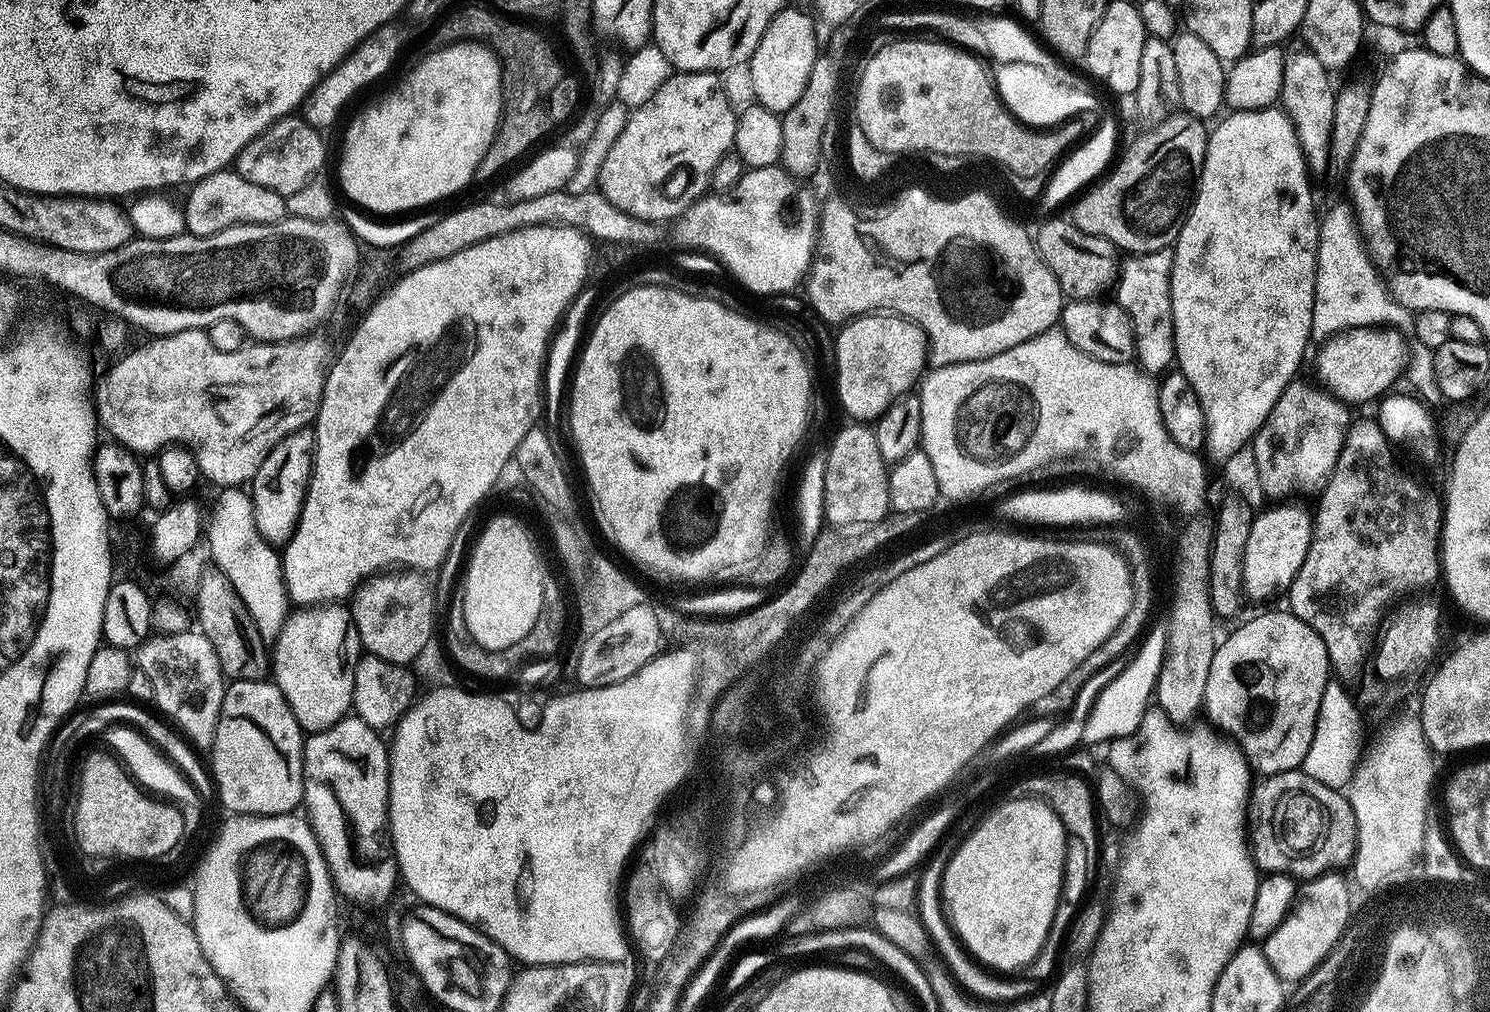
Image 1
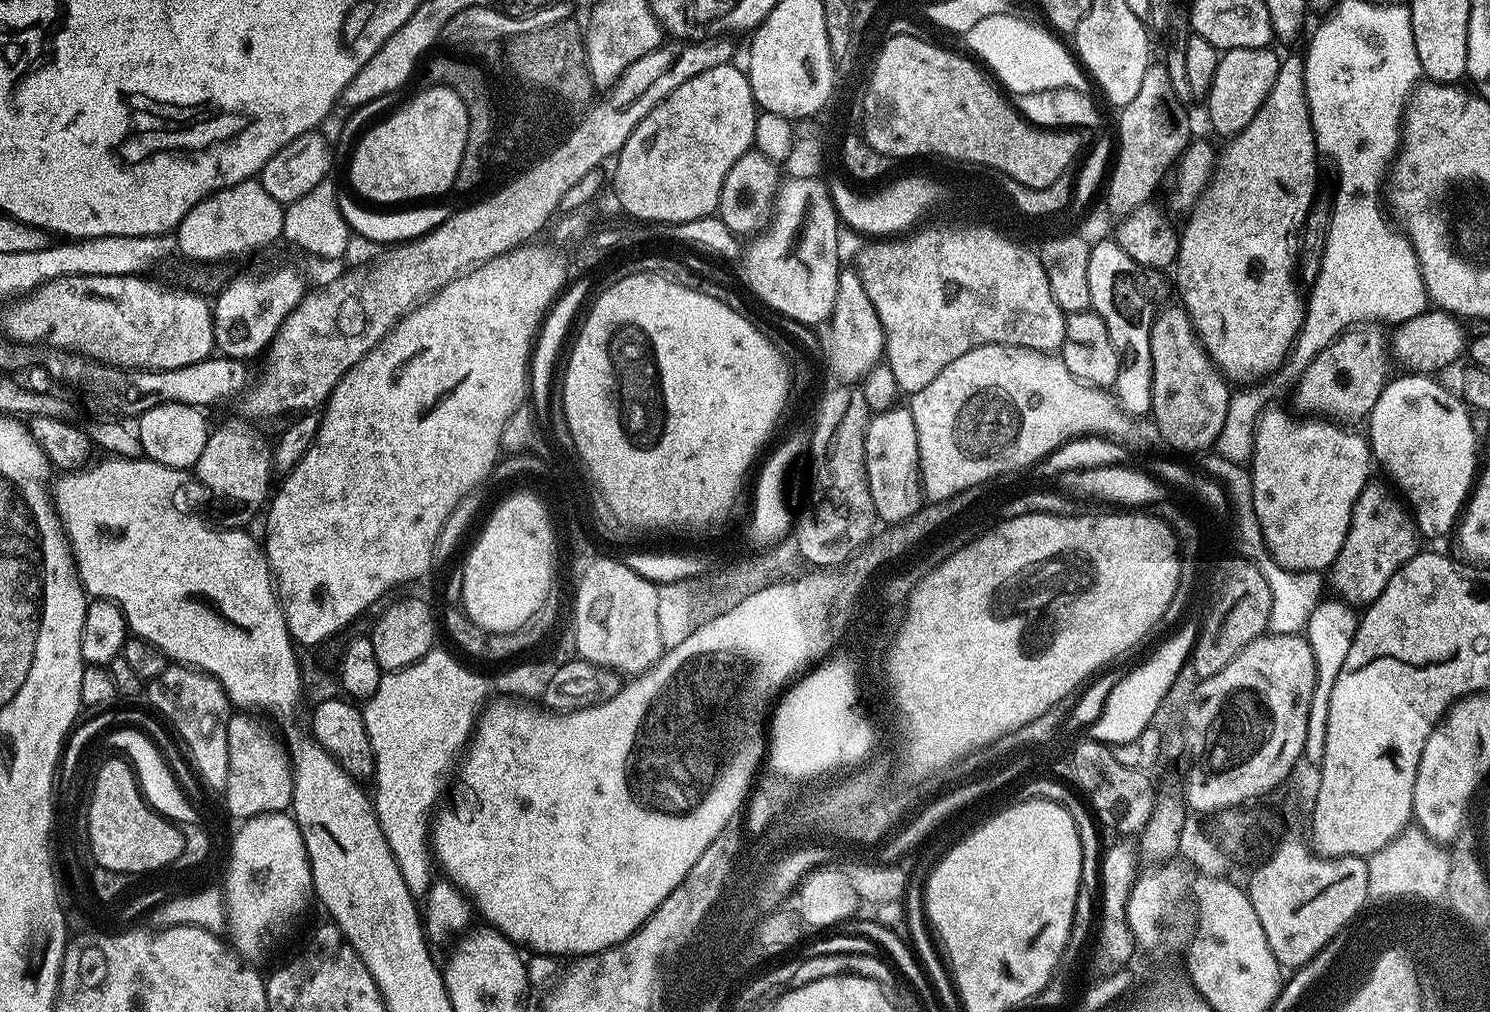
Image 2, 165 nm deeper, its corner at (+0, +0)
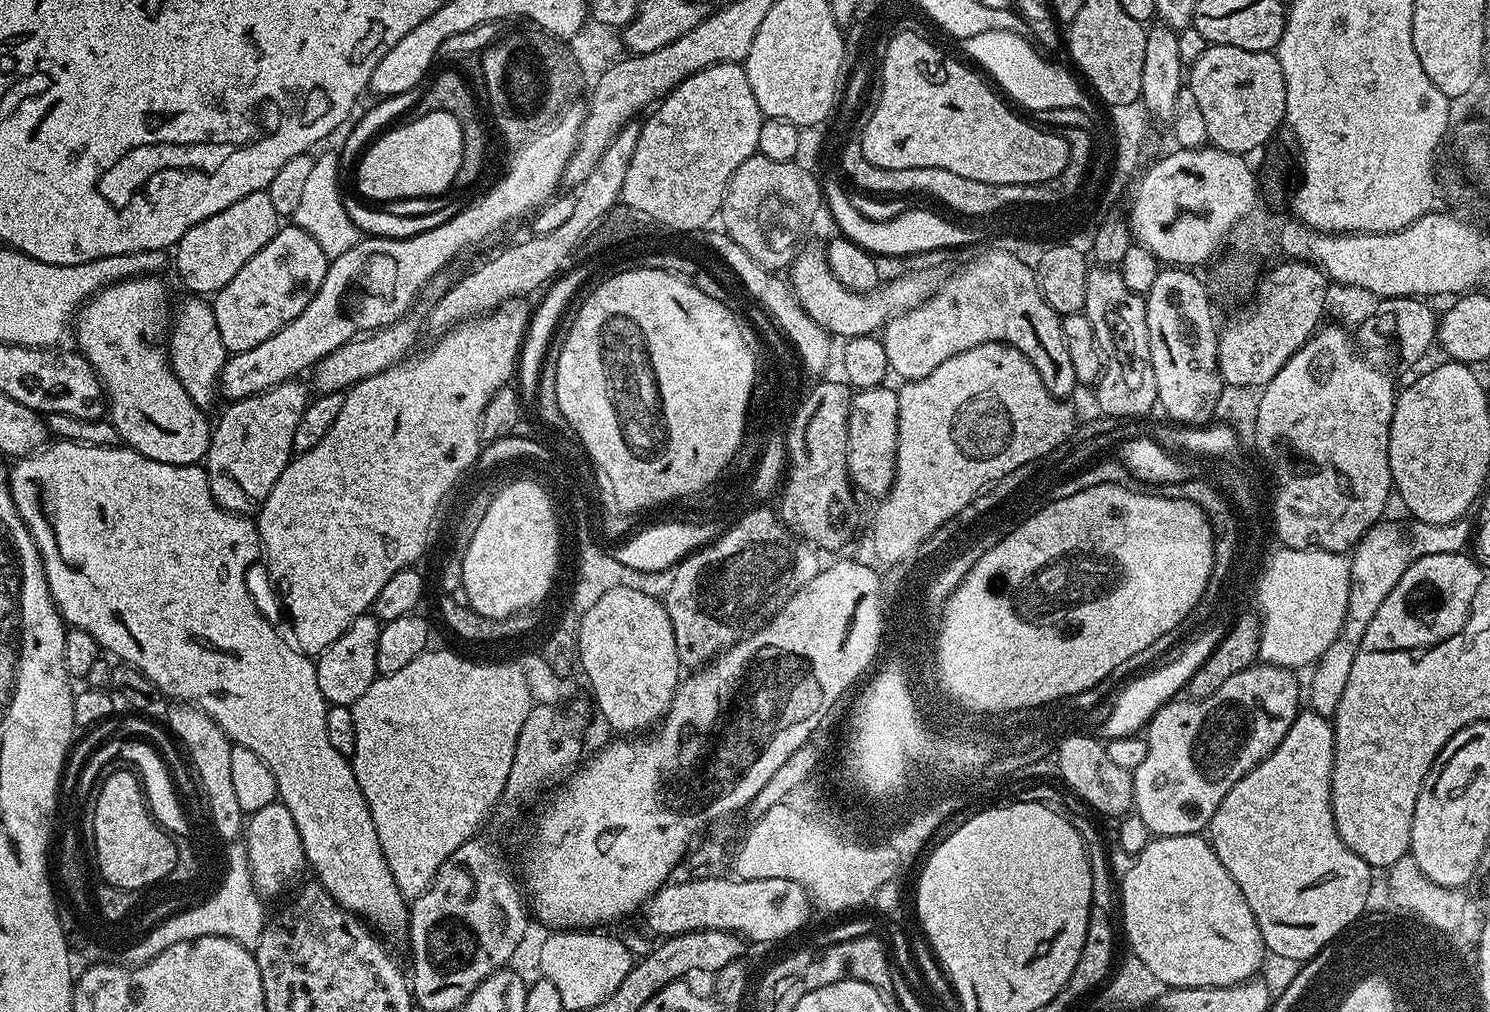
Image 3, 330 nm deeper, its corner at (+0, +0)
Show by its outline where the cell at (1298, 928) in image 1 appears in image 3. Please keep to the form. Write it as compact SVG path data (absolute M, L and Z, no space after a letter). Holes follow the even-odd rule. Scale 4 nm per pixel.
M1311 710L1301 711L1296 721L1290 726L1290 730L1286 730L1286 738L1282 738L1280 745L1262 762L1258 762L1258 766L1254 766L1254 770L1250 770L1244 775L1226 794L1226 798L1222 798L1214 818L1208 823L1206 829L1212 849L1216 851L1216 857L1222 862L1222 866L1226 866L1226 870L1232 875L1234 882L1238 882L1238 890L1242 890L1246 902L1250 902L1250 910L1258 922L1258 930L1264 939L1265 949L1271 955L1273 952L1274 955L1281 956L1284 960L1308 961L1318 954L1320 947L1326 946L1335 938L1335 934L1341 926L1354 924L1355 920L1362 914L1362 906L1366 903L1366 894L1369 893L1370 884L1374 880L1373 869L1368 867L1361 856L1354 854L1354 850L1350 850L1350 846L1346 846L1346 842L1342 842L1342 838L1336 829L1334 814L1332 813L1333 770L1334 734L1329 717L1319 716L1318 713Z

